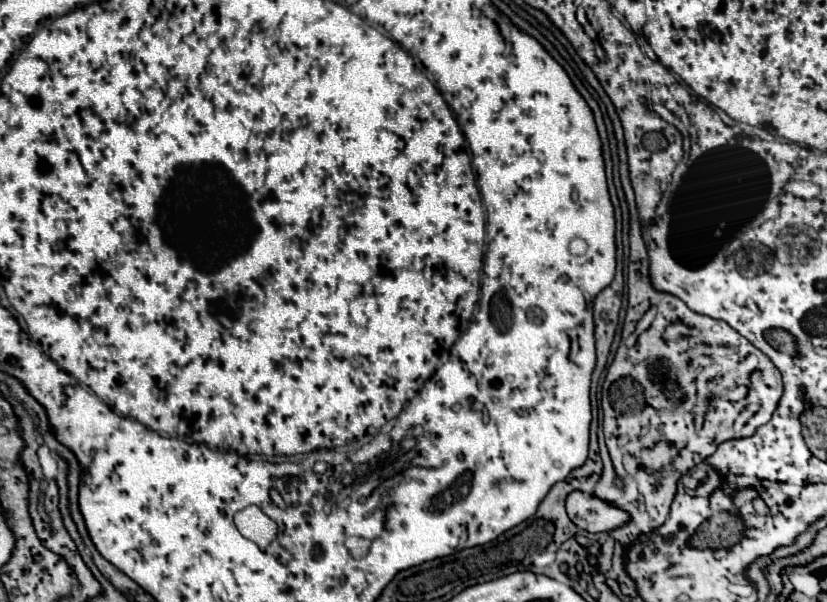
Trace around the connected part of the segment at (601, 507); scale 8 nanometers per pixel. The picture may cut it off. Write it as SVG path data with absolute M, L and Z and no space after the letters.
M584 492L568 494L566 512L570 520L586 532L608 532L630 520L624 510Z

